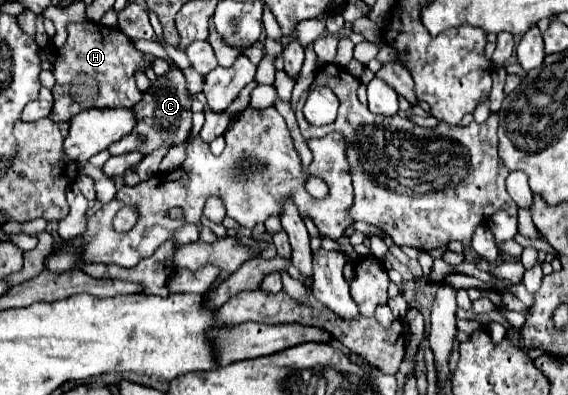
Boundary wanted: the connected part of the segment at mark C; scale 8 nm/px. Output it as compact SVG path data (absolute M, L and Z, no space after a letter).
M171 69L165 77L159 77L151 83L151 87L143 93L143 99L133 107L137 113L135 129L123 137L121 141L109 147L111 155L125 155L129 151L141 151L143 155L153 153L163 145L181 145L191 133L191 95L185 89L185 77L181 69Z

